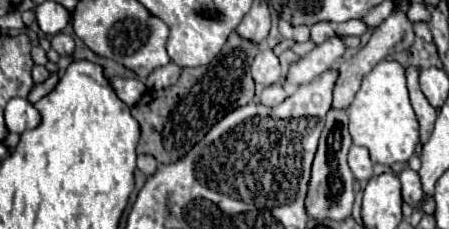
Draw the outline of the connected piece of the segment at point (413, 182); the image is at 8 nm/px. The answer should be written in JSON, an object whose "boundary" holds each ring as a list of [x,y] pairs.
{"boundary":[[[405,167],[405,169],[399,173],[399,181],[401,181],[403,201],[409,203],[411,207],[419,207],[423,189],[421,189],[421,179],[419,179],[417,171],[413,171],[411,167]]]}

